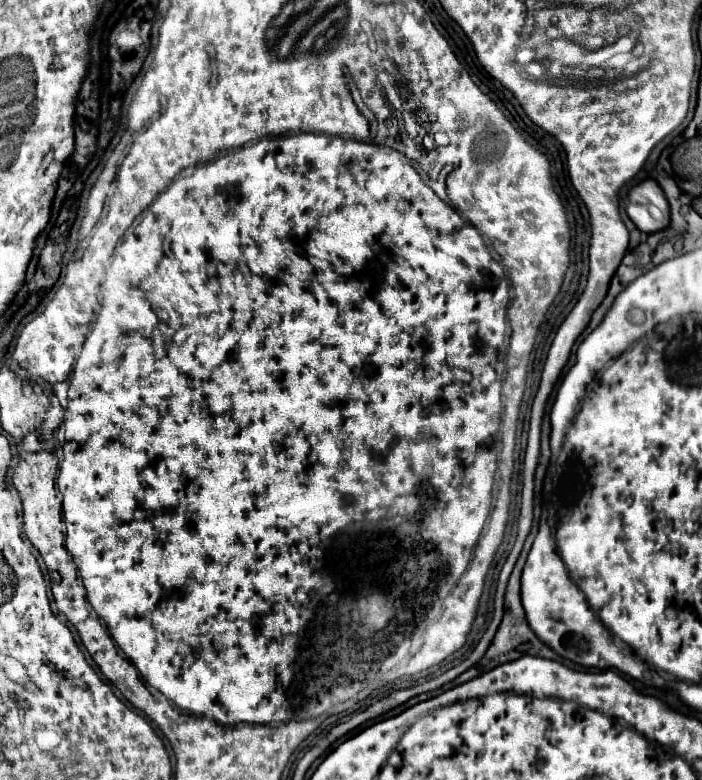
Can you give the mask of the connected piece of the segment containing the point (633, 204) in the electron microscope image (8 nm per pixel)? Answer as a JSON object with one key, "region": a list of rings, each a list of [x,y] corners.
{"region":[[[648,178],[628,192],[628,218],[638,230],[652,234],[670,224],[670,206],[656,180]]]}

